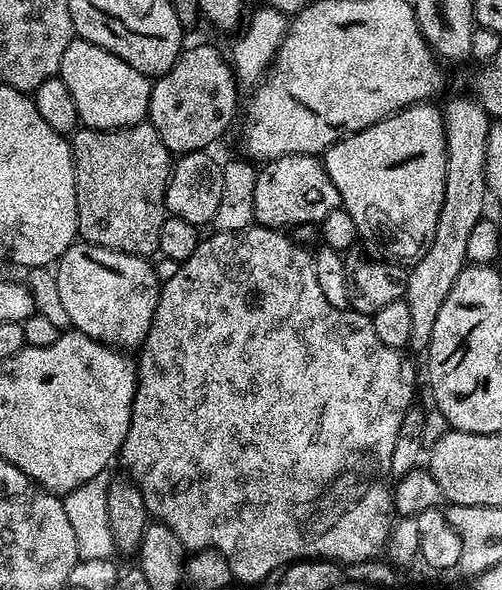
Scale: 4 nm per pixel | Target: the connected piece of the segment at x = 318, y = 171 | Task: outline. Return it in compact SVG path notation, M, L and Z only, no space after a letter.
M285 155L279 159L269 160L263 167L257 172L256 177L254 215L261 226L290 229L286 227L302 227L305 223L318 225L324 217L328 217L328 213L339 210L340 193L336 193L336 185L332 185L318 155Z

